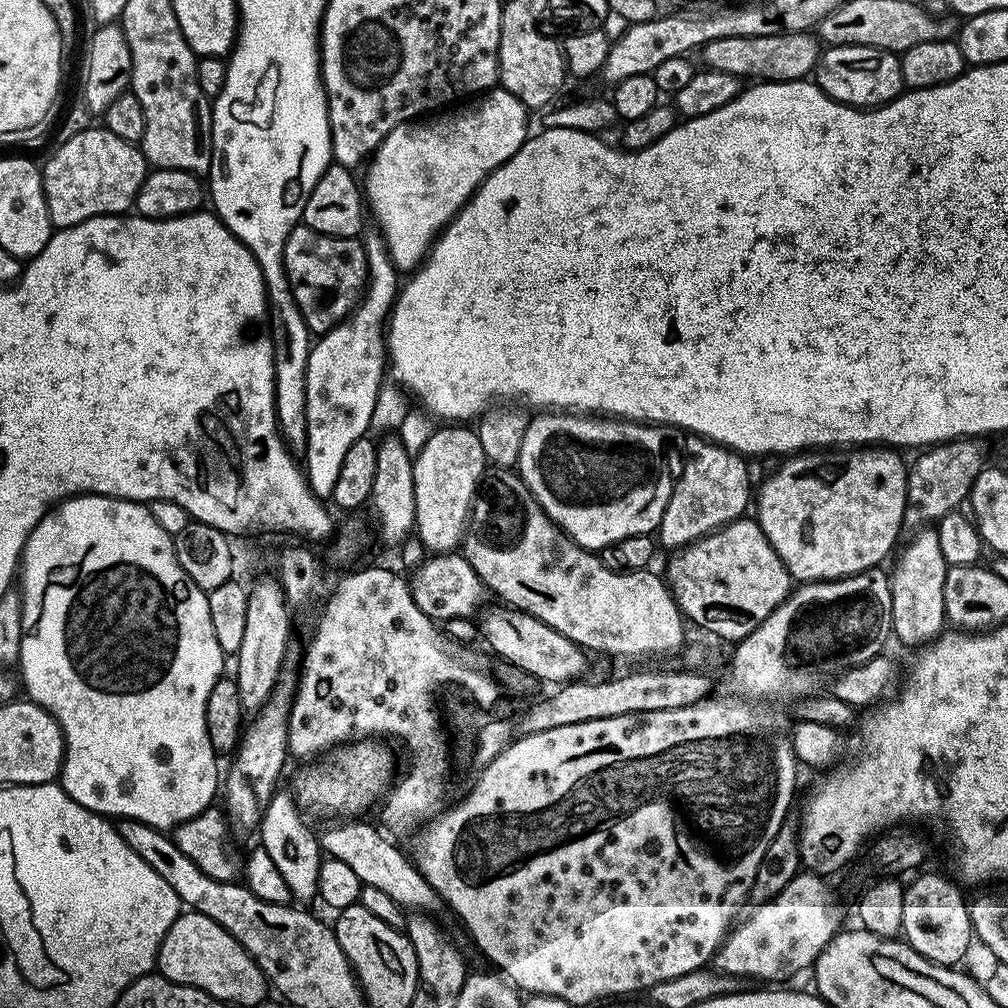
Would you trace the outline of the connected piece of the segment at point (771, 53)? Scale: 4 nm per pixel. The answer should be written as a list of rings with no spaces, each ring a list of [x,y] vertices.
[[[783,32],[780,36],[751,36],[750,38],[714,38],[702,49],[705,69],[713,68],[722,74],[734,74],[741,78],[761,76],[764,80],[800,80],[815,69],[822,51],[822,44],[812,32]]]

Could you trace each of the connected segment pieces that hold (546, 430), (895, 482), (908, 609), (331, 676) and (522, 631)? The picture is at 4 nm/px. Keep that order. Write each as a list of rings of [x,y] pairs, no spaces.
[[[548,410],[543,414],[536,414],[529,419],[524,428],[522,438],[522,450],[520,451],[520,462],[518,475],[524,479],[524,485],[534,494],[534,498],[542,506],[542,510],[556,525],[576,543],[579,548],[586,548],[590,552],[599,553],[601,548],[610,546],[614,542],[622,542],[622,538],[634,538],[635,536],[646,536],[655,533],[660,527],[660,519],[666,510],[666,502],[672,493],[674,483],[674,472],[668,469],[668,459],[676,448],[677,429],[662,424],[649,424],[634,420],[617,420],[607,416],[595,414],[577,414],[573,411],[562,412],[559,410]]]
[[[852,446],[847,450],[805,450],[799,454],[793,454],[783,461],[784,464],[776,473],[769,475],[759,485],[754,496],[754,519],[760,524],[762,533],[769,539],[770,546],[778,554],[778,558],[785,564],[791,579],[796,582],[807,582],[809,580],[837,580],[853,576],[859,572],[865,572],[867,568],[883,565],[888,551],[897,547],[896,539],[902,533],[904,522],[904,509],[907,508],[906,486],[908,485],[908,468],[899,451],[887,446]]]
[[[928,526],[917,531],[916,536],[904,549],[901,547],[900,561],[890,568],[892,585],[892,636],[900,639],[911,650],[931,644],[946,628],[944,615],[944,587],[949,565],[942,558],[942,546],[938,546],[935,527]]]
[[[360,568],[357,572],[346,573],[333,586],[332,593],[329,594],[328,601],[325,602],[324,609],[321,610],[320,617],[316,620],[316,629],[313,630],[312,637],[308,640],[304,661],[301,662],[300,668],[298,667],[296,696],[292,700],[292,709],[288,719],[288,751],[293,757],[301,756],[299,758],[301,761],[308,762],[321,754],[331,752],[333,748],[338,748],[341,744],[376,737],[389,738],[388,736],[393,736],[394,739],[401,740],[408,747],[408,752],[412,755],[412,761],[408,764],[408,773],[404,777],[401,775],[393,783],[378,808],[381,820],[379,823],[393,837],[410,835],[416,827],[419,829],[425,822],[435,820],[446,806],[459,801],[469,785],[475,781],[478,770],[487,766],[499,752],[504,751],[513,735],[513,733],[511,734],[512,728],[514,732],[514,724],[511,724],[510,721],[503,720],[500,716],[492,717],[492,711],[495,710],[496,703],[500,700],[499,686],[486,673],[471,668],[452,647],[454,647],[453,641],[444,634],[441,625],[426,614],[422,614],[422,610],[418,610],[418,602],[414,602],[409,581],[405,577],[403,580],[398,573],[391,572],[388,568]]]
[[[508,606],[499,607],[483,609],[478,620],[479,635],[505,660],[505,665],[530,674],[533,681],[549,680],[556,684],[552,686],[573,683],[587,673],[584,671],[588,668],[590,656],[579,644],[558,634],[558,630],[546,626],[546,622],[534,618],[528,612],[518,612]]]

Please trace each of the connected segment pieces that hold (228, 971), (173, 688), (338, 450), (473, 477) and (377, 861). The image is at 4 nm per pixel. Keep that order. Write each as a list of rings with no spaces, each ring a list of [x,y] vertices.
[[[195,910],[177,916],[166,938],[162,938],[160,952],[156,955],[159,975],[175,984],[189,984],[218,1000],[232,1004],[258,1006],[266,998],[266,981],[252,955],[243,948],[214,918]]]
[[[81,494],[53,507],[34,526],[24,544],[18,565],[18,591],[22,598],[22,650],[18,669],[24,675],[22,688],[27,699],[43,706],[58,722],[64,735],[64,765],[60,767],[58,783],[74,802],[86,810],[99,812],[105,818],[123,818],[146,822],[161,830],[174,830],[182,822],[213,807],[218,796],[216,760],[218,754],[210,746],[206,734],[206,698],[214,690],[214,682],[224,675],[226,654],[219,648],[210,620],[208,593],[199,588],[182,570],[176,557],[174,538],[154,518],[151,507],[138,500],[121,500],[119,496]]]
[[[379,231],[370,232],[362,240],[368,267],[368,282],[364,286],[364,296],[356,309],[342,323],[334,325],[330,331],[323,333],[317,339],[320,341],[317,344],[315,341],[308,349],[308,369],[304,375],[308,437],[304,443],[302,464],[306,469],[312,493],[321,498],[331,497],[350,446],[354,446],[354,442],[358,442],[363,436],[369,435],[375,399],[378,398],[380,387],[386,380],[386,329],[388,318],[392,314],[392,305],[396,303],[398,295],[398,280],[396,284],[398,269],[390,258],[384,237]]]
[[[440,426],[412,461],[414,470],[415,535],[432,554],[452,554],[461,547],[472,502],[486,475],[486,461],[478,434],[468,426]]]
[[[348,818],[343,822],[336,822],[333,828],[319,833],[321,849],[331,859],[346,862],[354,874],[358,874],[361,885],[374,886],[374,890],[382,890],[388,897],[394,898],[398,906],[412,914],[432,914],[436,907],[441,907],[442,901],[437,896],[434,886],[426,882],[426,878],[416,867],[413,859],[403,852],[375,823],[363,824],[360,818]]]

